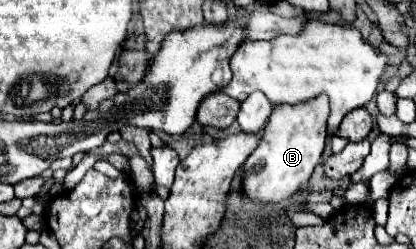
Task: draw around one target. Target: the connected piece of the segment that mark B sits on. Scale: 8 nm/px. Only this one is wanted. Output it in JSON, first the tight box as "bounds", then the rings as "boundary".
{"bounds":[245,94,329,202],"boundary":[[[325,94],[295,106],[277,104],[261,132],[257,150],[253,150],[245,162],[245,196],[261,202],[281,202],[297,194],[299,188],[309,182],[315,166],[321,160],[327,140],[327,118],[329,98]]]}

